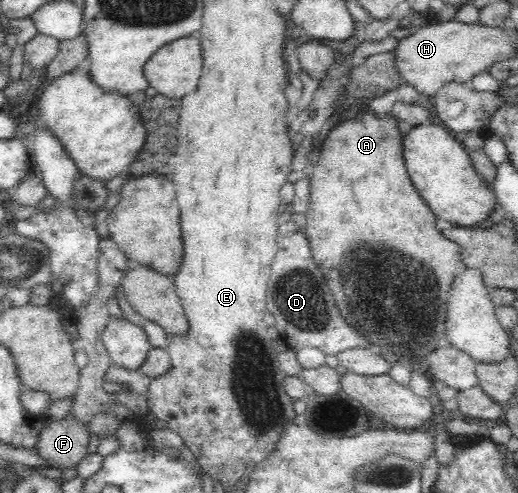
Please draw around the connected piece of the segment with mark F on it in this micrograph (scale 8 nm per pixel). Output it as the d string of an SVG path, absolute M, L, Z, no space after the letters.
M68 415L62 420L46 424L38 435L38 440L34 443L33 450L48 467L56 468L59 471L70 470L70 468L75 469L83 459L83 456L86 456L89 437L85 423L76 422L74 418Z

